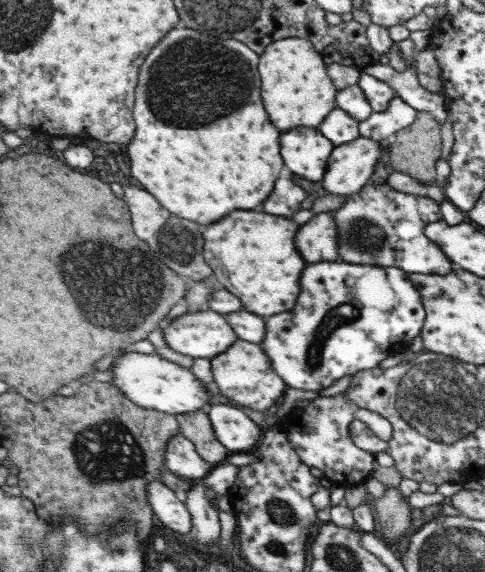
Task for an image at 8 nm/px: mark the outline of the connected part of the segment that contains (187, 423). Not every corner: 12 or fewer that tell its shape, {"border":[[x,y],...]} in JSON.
{"border":[[208,411],[175,417],[206,462],[232,452],[218,441]]}

